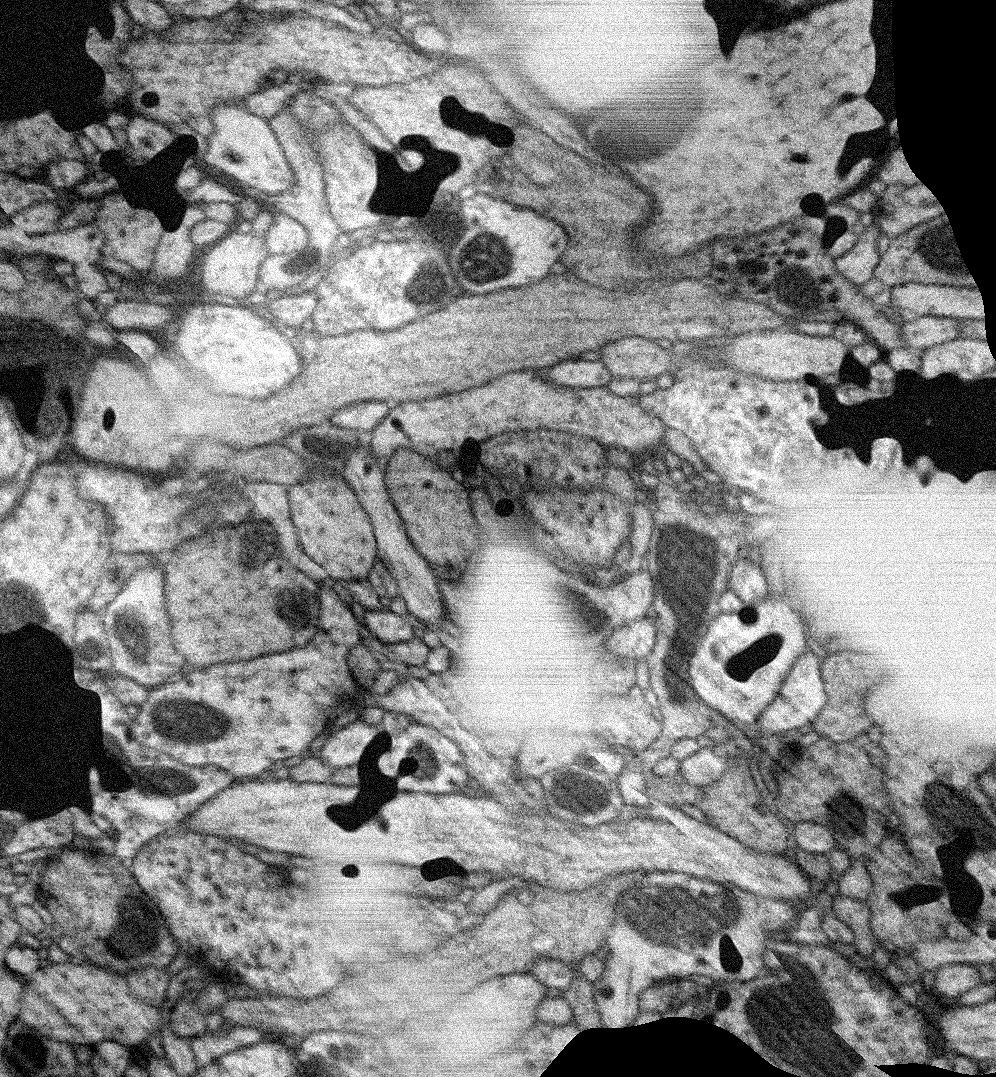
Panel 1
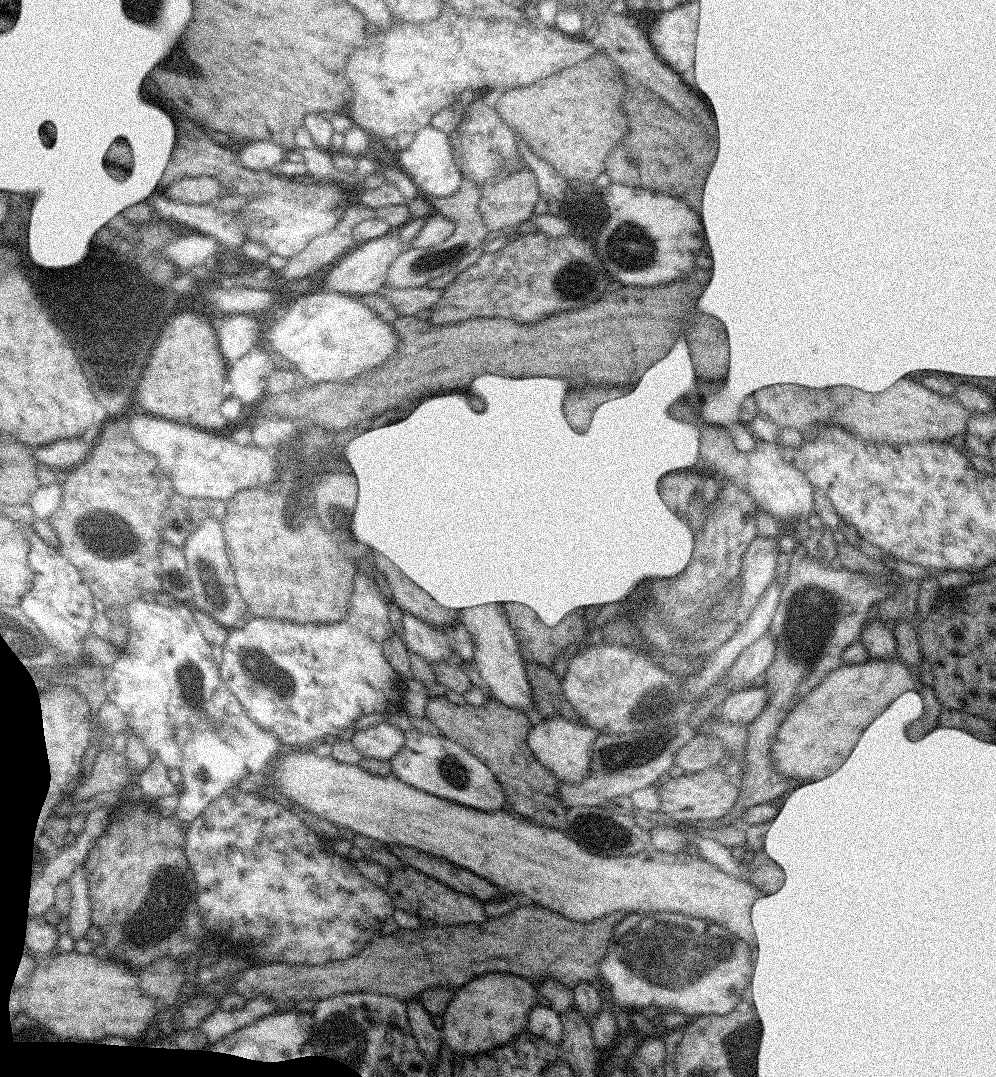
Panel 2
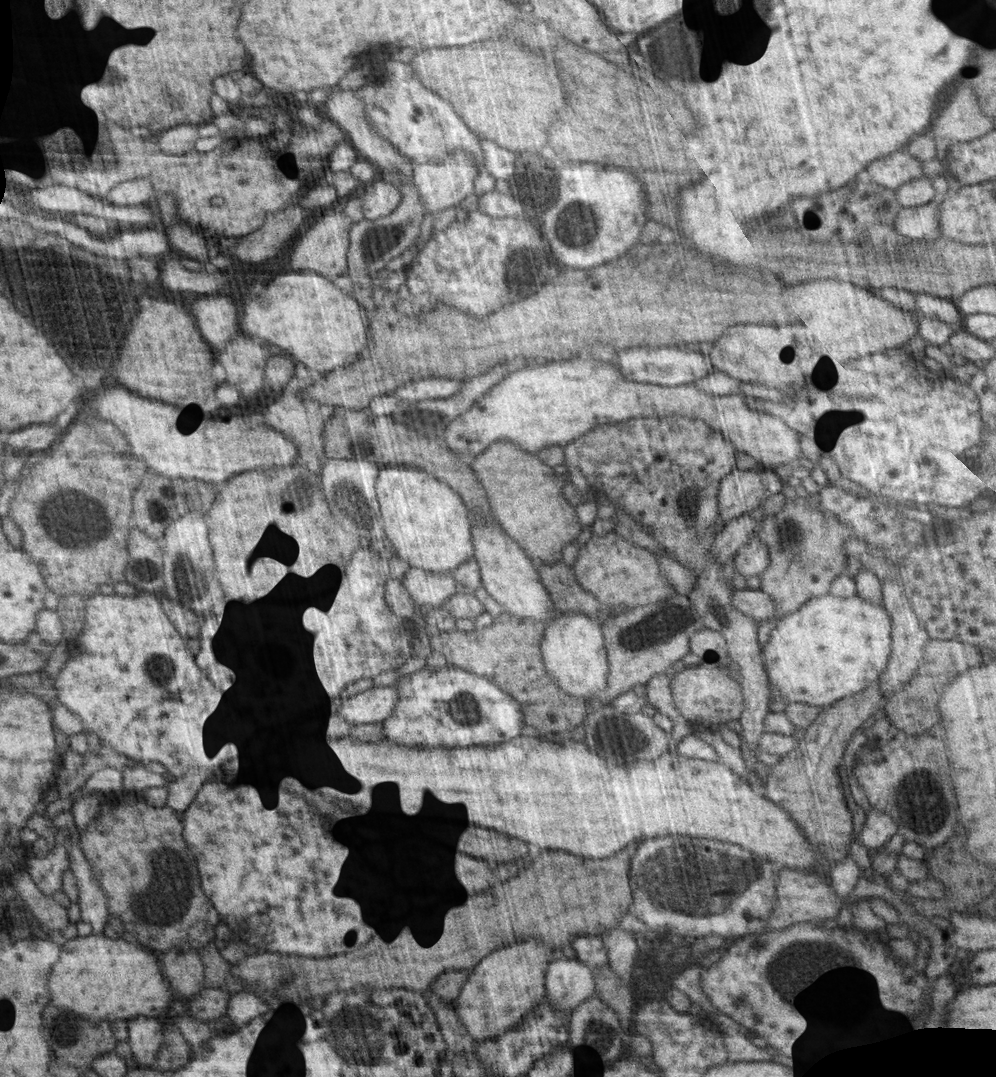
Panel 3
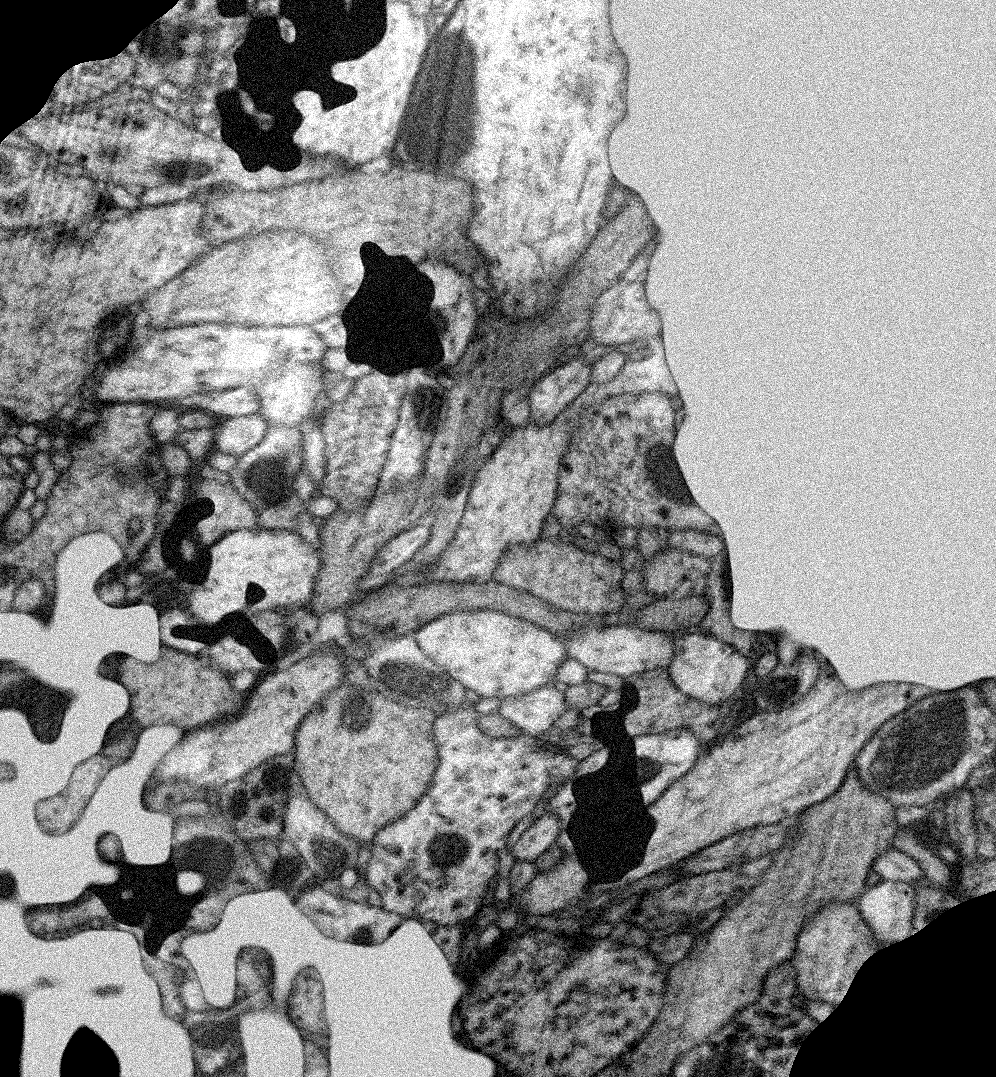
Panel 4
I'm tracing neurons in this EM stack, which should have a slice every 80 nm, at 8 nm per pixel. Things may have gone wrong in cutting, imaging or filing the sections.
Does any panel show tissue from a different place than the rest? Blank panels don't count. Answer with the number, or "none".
none

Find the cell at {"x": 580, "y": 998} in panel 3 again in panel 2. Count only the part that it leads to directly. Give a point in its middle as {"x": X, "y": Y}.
{"x": 546, "y": 1023}

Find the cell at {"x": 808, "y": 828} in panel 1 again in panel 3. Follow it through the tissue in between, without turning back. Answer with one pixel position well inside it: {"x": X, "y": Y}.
{"x": 880, "y": 827}

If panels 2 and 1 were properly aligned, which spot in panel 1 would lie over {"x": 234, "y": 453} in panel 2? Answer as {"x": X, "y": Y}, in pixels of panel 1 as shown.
{"x": 182, "y": 500}

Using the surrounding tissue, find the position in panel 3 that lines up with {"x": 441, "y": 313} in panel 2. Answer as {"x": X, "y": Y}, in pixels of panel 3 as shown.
{"x": 409, "y": 296}

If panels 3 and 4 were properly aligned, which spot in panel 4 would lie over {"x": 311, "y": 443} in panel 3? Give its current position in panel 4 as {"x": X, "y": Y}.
{"x": 333, "y": 655}

